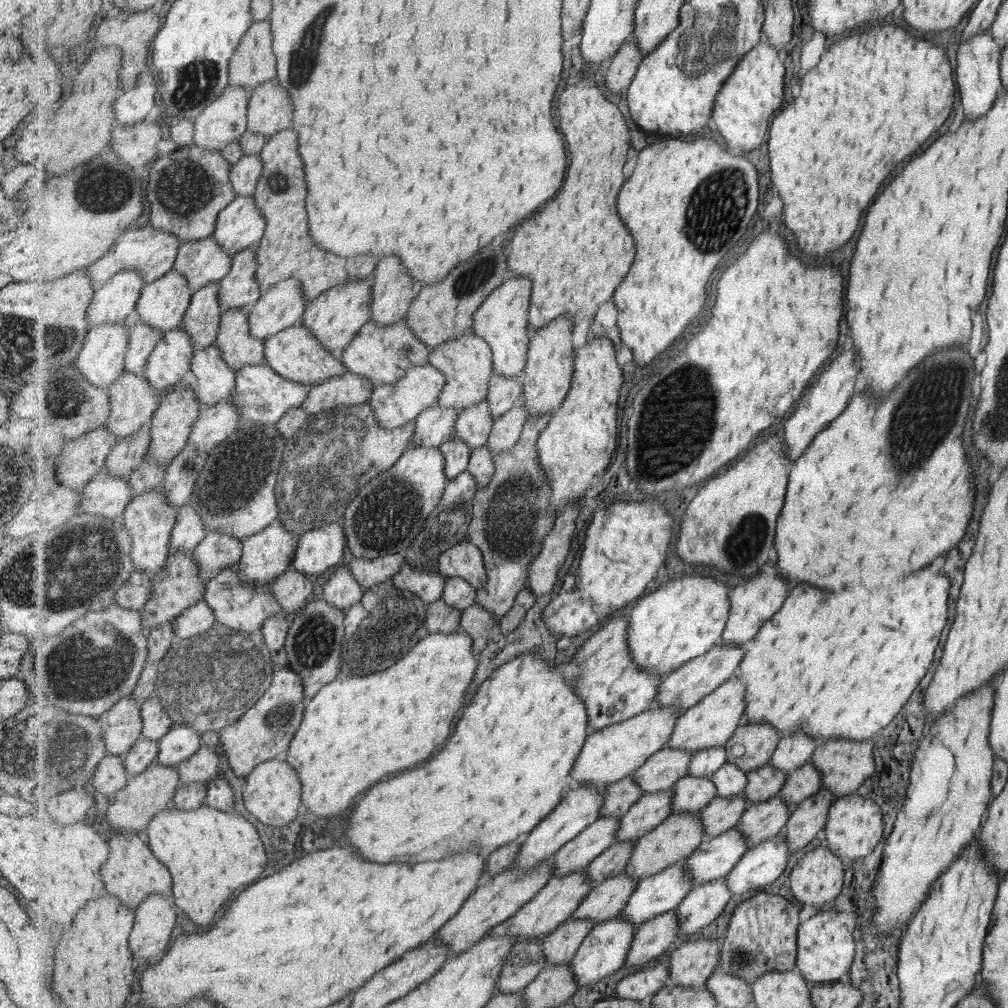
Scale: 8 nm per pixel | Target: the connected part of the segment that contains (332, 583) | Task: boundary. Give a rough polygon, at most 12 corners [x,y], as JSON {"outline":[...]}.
{"outline":[[349,566],[337,568],[323,599],[343,612],[360,603],[365,588]]}

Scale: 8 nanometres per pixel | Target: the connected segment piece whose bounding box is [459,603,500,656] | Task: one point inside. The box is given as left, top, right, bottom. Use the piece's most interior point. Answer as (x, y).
(477, 621)

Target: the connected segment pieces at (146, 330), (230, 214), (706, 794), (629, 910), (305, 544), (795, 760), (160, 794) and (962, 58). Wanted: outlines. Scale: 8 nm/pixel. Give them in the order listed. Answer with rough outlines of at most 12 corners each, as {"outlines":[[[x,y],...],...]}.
{"outlines":[[[136,321],[124,372],[143,376],[164,334]],[[254,195],[219,215],[213,236],[231,256],[256,247],[267,219]],[[711,777],[674,786],[673,812],[702,812],[717,797]],[[684,862],[643,879],[621,914],[638,930],[693,888]],[[341,522],[299,538],[291,568],[314,578],[343,560]],[[804,732],[779,741],[770,762],[793,773],[820,743]],[[177,766],[131,777],[105,814],[109,826],[144,830],[173,802]],[[984,30],[959,44],[964,120],[992,108],[1002,48]]]}

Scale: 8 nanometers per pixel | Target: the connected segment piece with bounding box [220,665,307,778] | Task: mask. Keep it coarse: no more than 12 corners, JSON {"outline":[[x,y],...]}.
{"outline":[[279,665],[267,694],[221,731],[246,778],[284,757],[302,724],[302,676]]}

